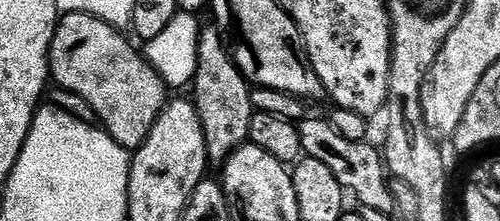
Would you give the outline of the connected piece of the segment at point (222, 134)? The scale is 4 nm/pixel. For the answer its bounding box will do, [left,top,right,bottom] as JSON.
[194,25,254,164]

